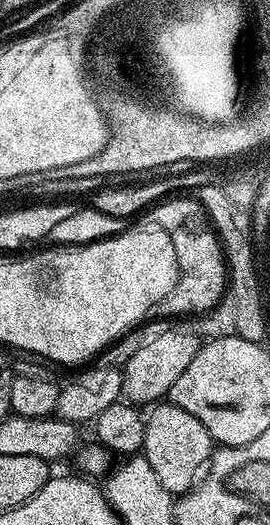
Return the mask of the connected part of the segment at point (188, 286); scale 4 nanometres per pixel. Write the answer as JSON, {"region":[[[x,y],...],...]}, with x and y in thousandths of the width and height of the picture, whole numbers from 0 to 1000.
{"region":[[[696,432],[633,444],[641,480],[656,486],[663,530],[630,562],[581,583],[581,596],[604,604],[693,608],[707,594],[678,589],[678,573],[785,573],[800,583],[822,575],[844,545],[844,503],[830,472],[800,446],[778,434]]]}

